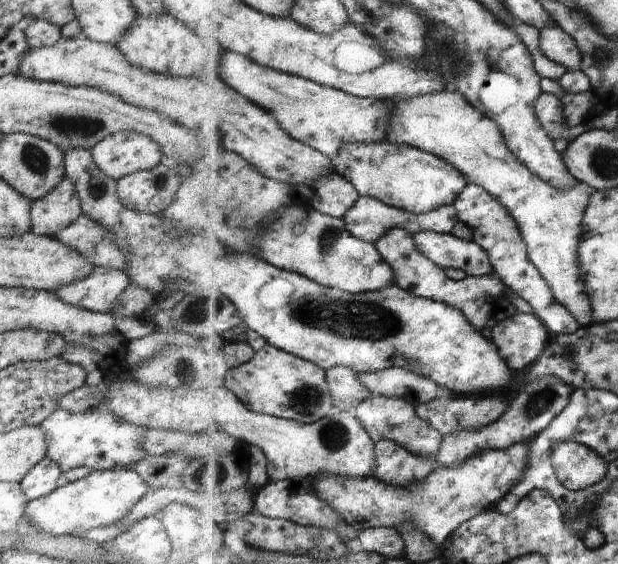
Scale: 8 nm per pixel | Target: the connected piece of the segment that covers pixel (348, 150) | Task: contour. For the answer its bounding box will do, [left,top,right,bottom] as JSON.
[333,141,470,214]

